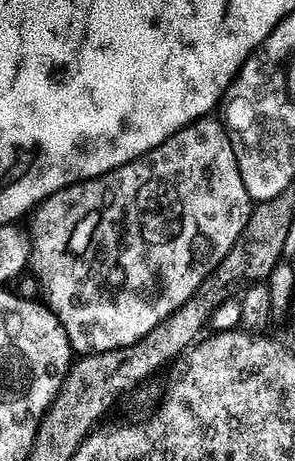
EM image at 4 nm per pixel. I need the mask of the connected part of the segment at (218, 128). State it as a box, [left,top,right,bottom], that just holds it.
[30,116,253,356]

